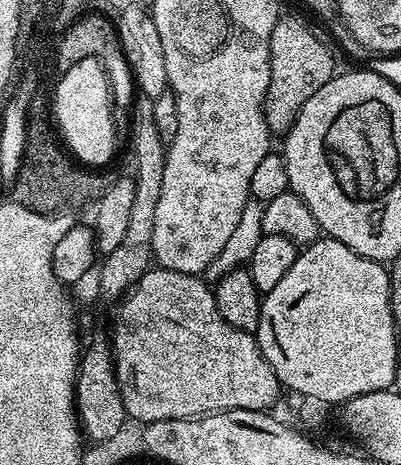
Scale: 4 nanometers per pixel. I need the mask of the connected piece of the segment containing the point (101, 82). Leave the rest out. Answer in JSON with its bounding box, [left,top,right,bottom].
[54,59,118,169]

